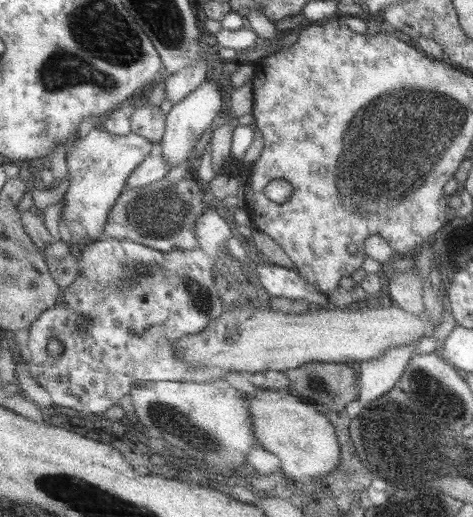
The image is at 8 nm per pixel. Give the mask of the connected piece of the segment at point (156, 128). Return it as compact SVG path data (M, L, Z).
M144 98L135 100L136 110L129 115L131 132L150 143L159 143L164 131L164 114L158 106L144 106Z

